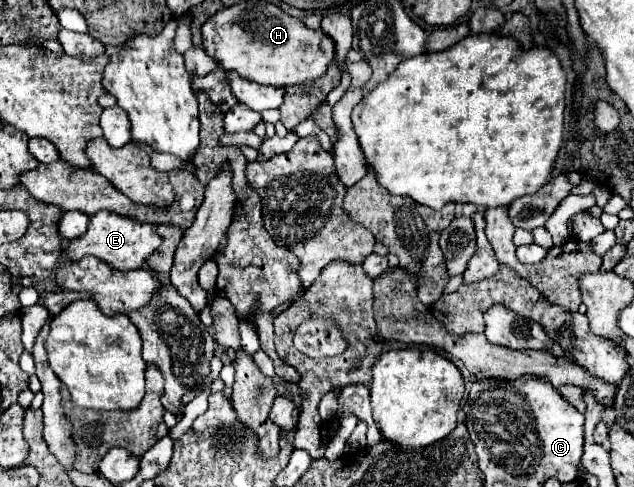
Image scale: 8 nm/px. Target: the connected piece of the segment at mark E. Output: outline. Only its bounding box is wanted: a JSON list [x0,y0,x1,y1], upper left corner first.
[67,210,161,270]

